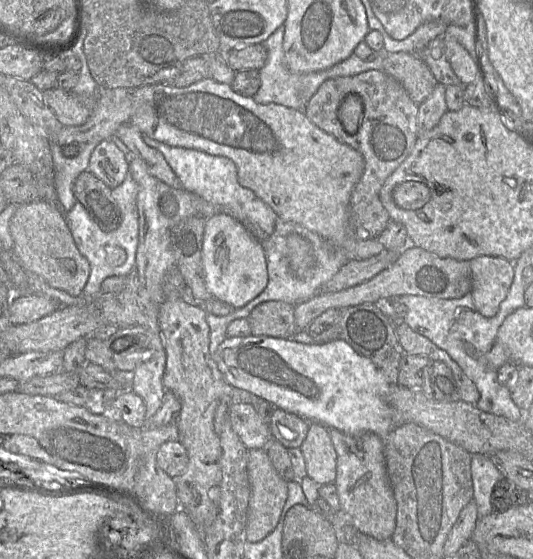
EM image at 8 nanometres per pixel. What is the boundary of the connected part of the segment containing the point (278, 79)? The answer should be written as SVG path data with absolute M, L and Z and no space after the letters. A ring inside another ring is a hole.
M284 26L278 27L262 43L267 50L267 60L264 66L259 69L260 88L252 97L252 99L258 104L264 105L274 103L284 107L304 110L312 96L317 92L318 88L324 81L336 77L353 76L368 70L382 70L383 62L389 54L389 52L381 49L379 51L375 51L365 60L362 60L352 54L347 59L329 69L307 74L296 74L289 71L285 63L283 51L284 32Z

